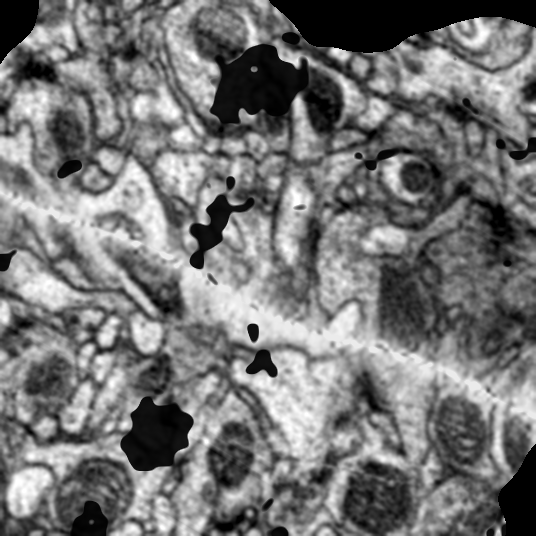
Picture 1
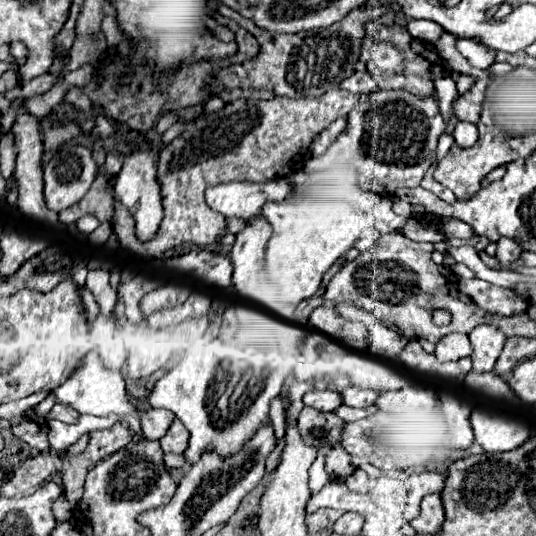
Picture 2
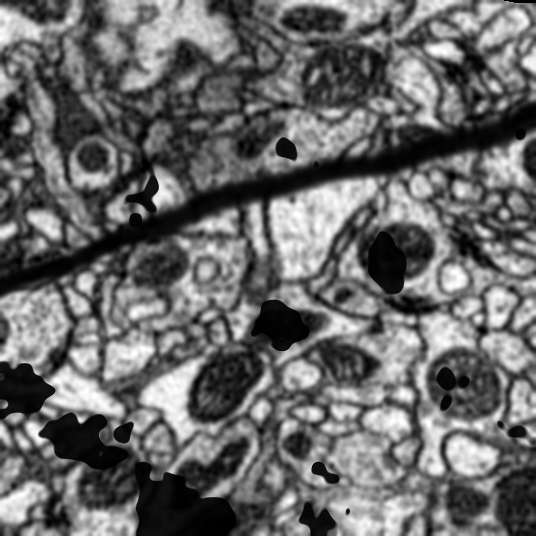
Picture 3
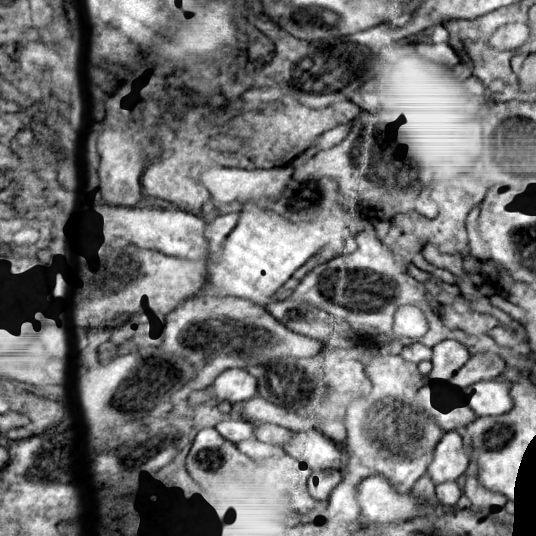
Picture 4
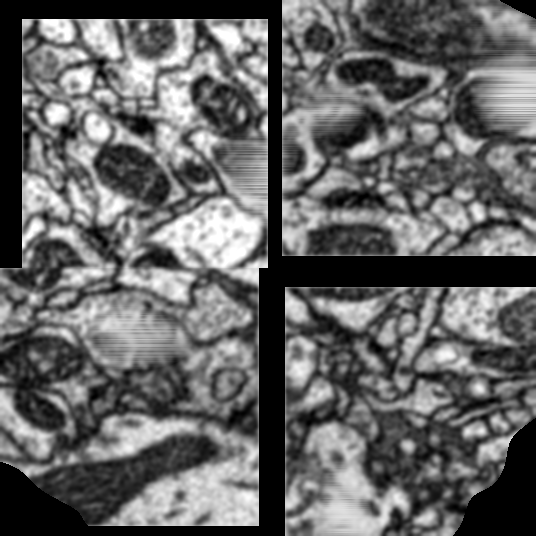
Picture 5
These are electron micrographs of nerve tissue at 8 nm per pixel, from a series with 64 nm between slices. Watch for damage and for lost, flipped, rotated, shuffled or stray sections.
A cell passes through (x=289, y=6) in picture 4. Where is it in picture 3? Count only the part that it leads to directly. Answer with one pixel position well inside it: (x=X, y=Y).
(x=302, y=9)

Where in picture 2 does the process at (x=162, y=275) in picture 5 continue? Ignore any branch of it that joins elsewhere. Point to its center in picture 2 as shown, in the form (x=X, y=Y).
(x=242, y=200)

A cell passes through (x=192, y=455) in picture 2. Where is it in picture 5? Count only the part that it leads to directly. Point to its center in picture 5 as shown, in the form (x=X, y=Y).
(x=352, y=130)

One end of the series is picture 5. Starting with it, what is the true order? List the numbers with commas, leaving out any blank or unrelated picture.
5, 4, 3, 2, 1

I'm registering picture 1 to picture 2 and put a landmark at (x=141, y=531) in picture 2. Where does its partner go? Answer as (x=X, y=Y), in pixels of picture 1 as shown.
(x=15, y=126)

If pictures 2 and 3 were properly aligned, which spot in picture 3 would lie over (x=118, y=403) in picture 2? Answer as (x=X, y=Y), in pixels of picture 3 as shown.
(x=98, y=402)

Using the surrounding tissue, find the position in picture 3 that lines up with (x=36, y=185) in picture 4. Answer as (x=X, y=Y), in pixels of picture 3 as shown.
(x=49, y=250)

